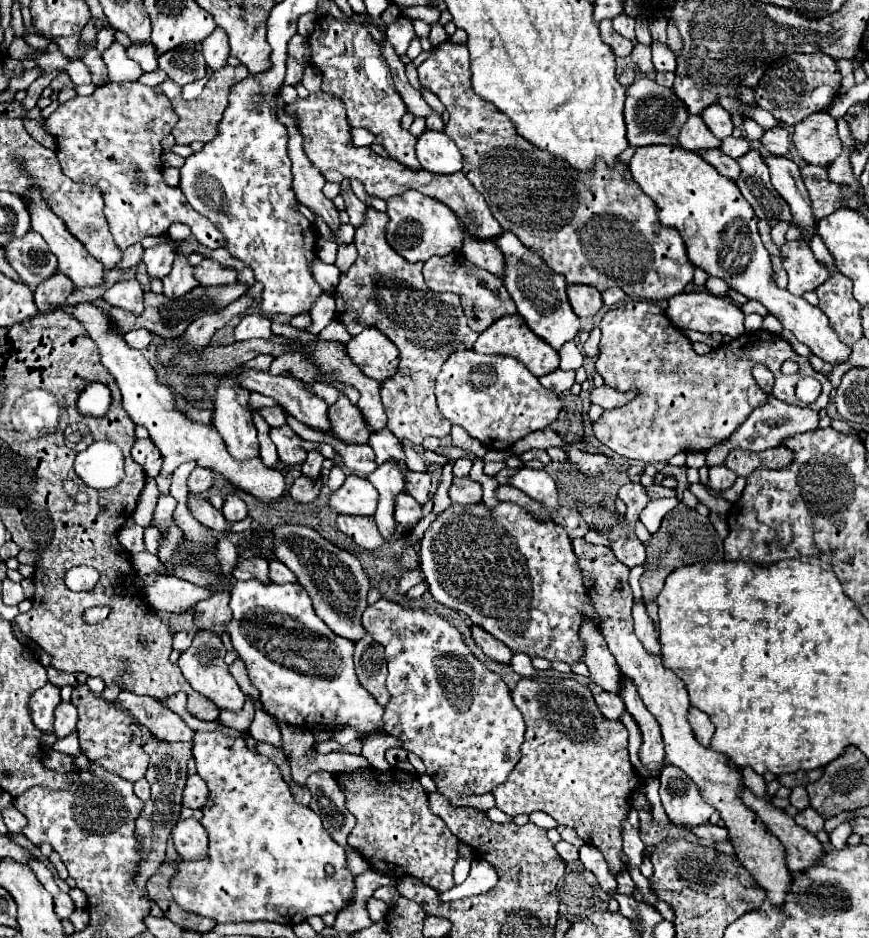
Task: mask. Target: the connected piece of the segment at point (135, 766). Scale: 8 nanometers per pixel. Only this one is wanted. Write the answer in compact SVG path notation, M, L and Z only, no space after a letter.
M80 684L72 690L72 700L78 708L78 738L80 738L80 750L88 754L88 758L106 770L116 772L128 782L138 782L144 778L148 768L148 754L142 750L142 732L138 728L138 722L118 708L114 702L104 700L102 694L94 694L86 684Z

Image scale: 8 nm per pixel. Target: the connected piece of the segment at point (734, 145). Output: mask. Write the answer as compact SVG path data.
M728 136L728 138L724 138L724 142L722 142L722 148L720 148L724 154L728 154L730 158L740 158L740 156L744 156L748 150L750 150L750 146L748 146L748 140L746 138L734 138L734 136Z

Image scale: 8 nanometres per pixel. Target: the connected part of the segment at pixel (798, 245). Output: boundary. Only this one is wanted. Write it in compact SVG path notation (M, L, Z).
M802 240L786 242L780 248L780 254L790 280L786 290L794 296L802 296L808 290L816 290L832 276L832 272L822 262L816 260L810 246Z

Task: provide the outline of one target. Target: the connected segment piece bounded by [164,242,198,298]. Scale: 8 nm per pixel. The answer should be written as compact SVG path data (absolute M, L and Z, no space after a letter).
M170 242L170 246L176 252L176 258L174 258L172 272L164 278L164 296L168 296L168 298L180 298L188 290L196 288L198 280L194 278L194 268L186 260L186 256L180 254L180 244Z

